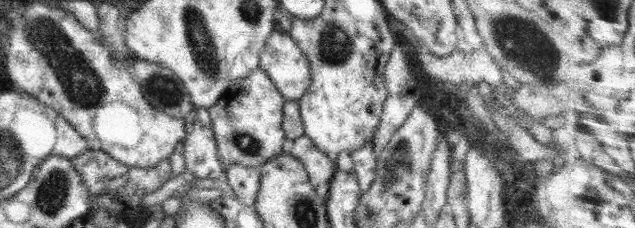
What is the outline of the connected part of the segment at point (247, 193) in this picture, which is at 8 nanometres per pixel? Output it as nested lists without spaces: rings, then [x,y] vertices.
[[[232,164],[226,169],[223,179],[231,186],[234,196],[238,197],[240,203],[247,206],[255,204],[260,188],[258,169]]]

